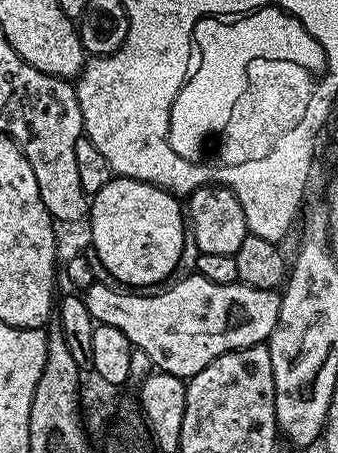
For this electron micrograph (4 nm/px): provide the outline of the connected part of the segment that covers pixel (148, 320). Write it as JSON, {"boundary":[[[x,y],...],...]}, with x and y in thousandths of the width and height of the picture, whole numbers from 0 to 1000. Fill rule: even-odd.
{"boundary":[[[562,603],[512,634],[488,631],[473,638],[488,642],[459,647],[393,647],[367,638],[352,651],[346,636],[331,634],[284,620],[246,645],[272,711],[337,717],[337,726],[373,735],[405,777],[426,775],[453,812],[547,841],[598,823],[621,797],[675,775],[790,759],[822,709],[831,645],[728,634],[707,620],[633,627],[598,607]]]}

